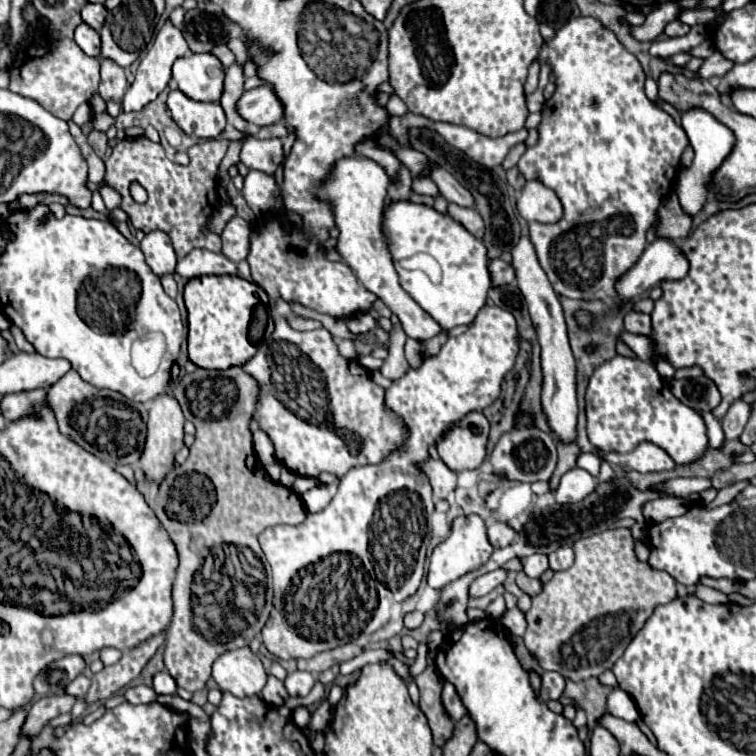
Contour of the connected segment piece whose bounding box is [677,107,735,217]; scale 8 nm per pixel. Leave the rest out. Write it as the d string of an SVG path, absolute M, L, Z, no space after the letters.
M693 107L693 111L681 113L681 125L695 151L695 159L693 159L693 165L689 169L683 169L679 175L677 197L679 197L681 209L687 215L695 217L707 201L709 179L713 179L713 171L717 171L717 167L721 167L721 163L725 161L725 155L729 155L729 151L733 151L735 139L733 139L733 131L729 131L729 127L725 127L719 119L713 119L713 115L709 115L709 111L701 111L697 107Z

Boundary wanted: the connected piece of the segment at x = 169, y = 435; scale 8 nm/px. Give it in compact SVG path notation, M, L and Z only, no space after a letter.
M161 395L161 397L153 399L153 403L149 405L147 441L145 441L141 459L139 459L141 469L149 483L159 485L161 479L165 479L165 475L169 473L169 469L175 467L175 453L183 447L183 423L185 423L185 417L173 395Z

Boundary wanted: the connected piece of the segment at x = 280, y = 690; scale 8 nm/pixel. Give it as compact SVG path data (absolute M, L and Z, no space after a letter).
M269 675L269 681L267 681L265 689L261 691L261 699L265 699L265 703L269 703L271 707L281 707L281 705L285 705L285 699L289 699L289 693L285 691L283 681Z

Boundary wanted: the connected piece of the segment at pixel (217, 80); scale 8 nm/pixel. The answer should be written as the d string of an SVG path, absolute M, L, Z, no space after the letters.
M191 53L173 63L173 79L189 99L219 101L225 69L213 53Z

